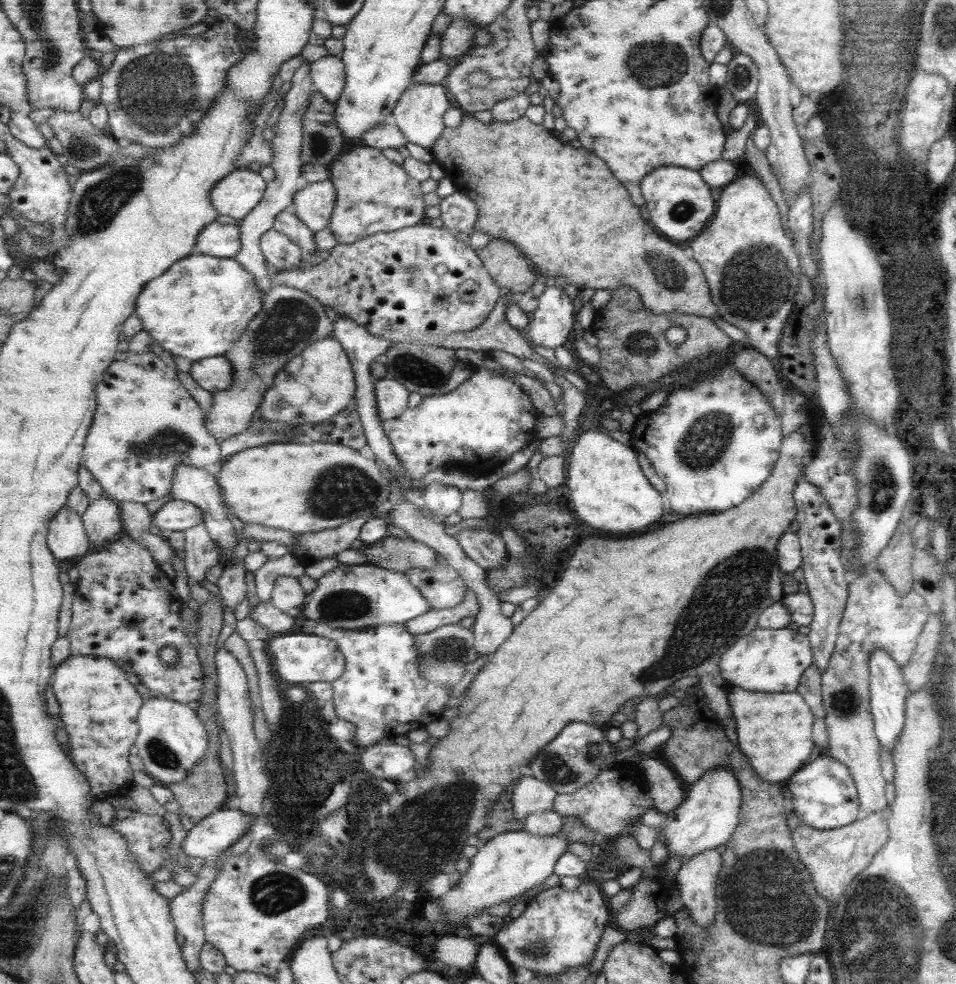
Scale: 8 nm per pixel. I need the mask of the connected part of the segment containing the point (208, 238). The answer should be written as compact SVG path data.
M222 219L205 226L205 230L197 240L196 251L219 258L231 258L239 254L243 248L241 230L237 226L224 224Z

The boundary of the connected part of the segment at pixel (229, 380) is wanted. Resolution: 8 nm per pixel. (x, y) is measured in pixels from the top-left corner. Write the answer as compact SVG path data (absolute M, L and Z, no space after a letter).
M219 355L192 361L190 375L201 388L214 393L227 390L233 384L234 370L226 355Z

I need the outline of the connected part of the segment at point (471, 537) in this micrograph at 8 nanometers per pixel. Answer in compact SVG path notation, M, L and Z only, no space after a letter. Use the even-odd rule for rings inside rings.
M467 527L453 537L457 538L459 546L469 555L469 558L485 570L504 567L511 557L505 546L505 540L492 528L483 530Z

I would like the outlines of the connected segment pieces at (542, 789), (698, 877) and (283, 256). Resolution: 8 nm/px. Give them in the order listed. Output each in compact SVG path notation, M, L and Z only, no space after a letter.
M522 777L512 799L512 811L519 820L535 812L554 810L554 802L558 793L553 786L535 777Z
M704 850L684 861L676 874L675 892L697 926L709 928L716 914L716 881L723 866L717 850Z
M274 229L261 238L261 249L266 261L279 270L296 270L306 256L305 250Z

